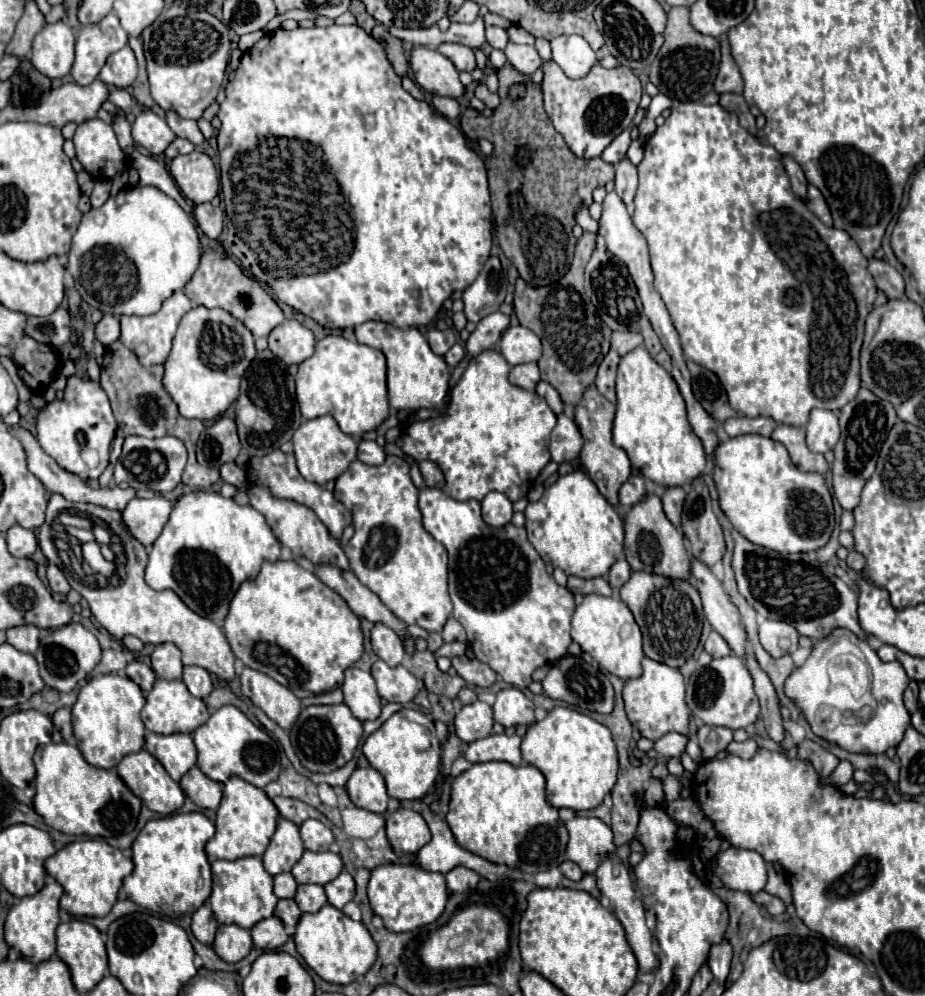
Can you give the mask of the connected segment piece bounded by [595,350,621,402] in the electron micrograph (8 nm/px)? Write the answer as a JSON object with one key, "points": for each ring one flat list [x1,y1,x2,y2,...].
{"points":[[611,350,599,364,599,372,597,372,597,380,595,380,599,392,611,402,615,402,615,376,617,376,619,360,621,360,621,356,615,350]]}

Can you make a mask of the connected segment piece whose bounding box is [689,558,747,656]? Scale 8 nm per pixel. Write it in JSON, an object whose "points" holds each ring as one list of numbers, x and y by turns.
{"points":[[691,560,691,584,697,588,703,600,703,612,709,620,709,624,727,640,731,650,737,656,743,656,747,650,747,634,741,626,737,608,733,606,731,598,723,590,721,582,709,572,705,564,699,564,699,560]]}

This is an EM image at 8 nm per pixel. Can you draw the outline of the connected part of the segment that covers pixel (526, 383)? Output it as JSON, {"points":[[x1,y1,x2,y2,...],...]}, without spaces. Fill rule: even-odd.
{"points":[[527,362,527,364,517,364,511,368,509,372,509,382,525,388,525,390,535,390,537,382,539,382,539,368,535,362]]}

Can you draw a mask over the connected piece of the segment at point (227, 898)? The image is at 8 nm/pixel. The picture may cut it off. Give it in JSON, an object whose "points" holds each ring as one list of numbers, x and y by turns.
{"points":[[247,856,239,860,215,860,213,870,213,892,209,898,211,910,219,924,237,924,241,928,253,928,259,920,271,918,277,896,273,892,273,876,263,868,259,856]]}

